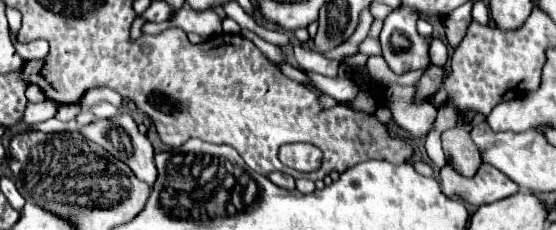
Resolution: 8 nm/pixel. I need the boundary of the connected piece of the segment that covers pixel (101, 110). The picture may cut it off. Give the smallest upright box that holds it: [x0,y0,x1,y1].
[91,102,117,118]

